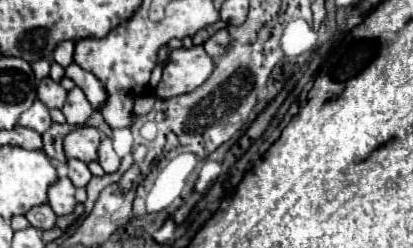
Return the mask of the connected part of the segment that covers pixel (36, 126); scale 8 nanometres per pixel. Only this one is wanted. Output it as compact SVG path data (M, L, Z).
M34 101L34 105L20 115L18 125L28 127L28 129L34 129L34 131L38 131L38 133L42 135L42 133L46 133L46 131L50 129L52 119L50 119L50 115L48 115L46 105L40 103L40 101Z

